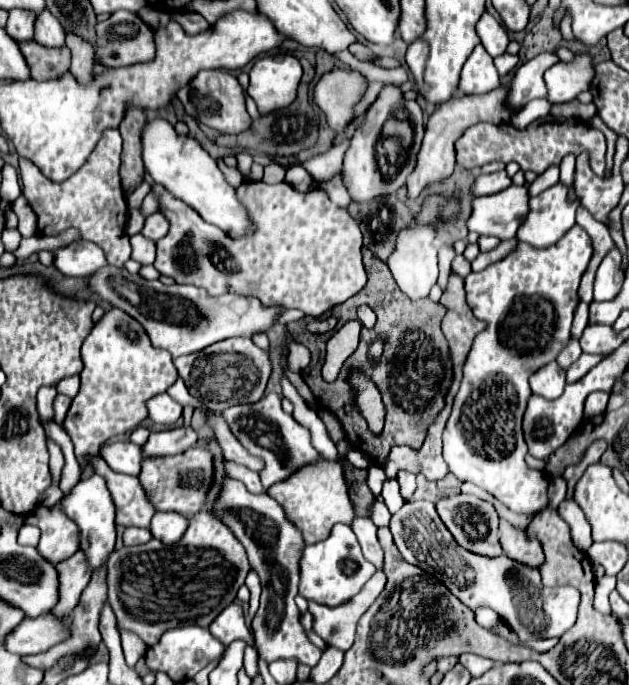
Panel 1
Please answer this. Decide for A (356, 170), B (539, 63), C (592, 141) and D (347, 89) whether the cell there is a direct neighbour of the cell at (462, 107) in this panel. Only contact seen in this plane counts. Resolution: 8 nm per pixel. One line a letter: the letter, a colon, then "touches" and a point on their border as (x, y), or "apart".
A: touches (416, 155)
B: touches (506, 98)
C: touches (470, 127)
D: apart

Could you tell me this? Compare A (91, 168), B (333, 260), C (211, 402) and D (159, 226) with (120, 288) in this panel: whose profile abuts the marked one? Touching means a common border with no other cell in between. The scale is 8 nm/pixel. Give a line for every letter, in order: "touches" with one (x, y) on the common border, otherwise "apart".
A: touches (115, 266)
B: touches (230, 293)
C: touches (211, 344)
D: apart

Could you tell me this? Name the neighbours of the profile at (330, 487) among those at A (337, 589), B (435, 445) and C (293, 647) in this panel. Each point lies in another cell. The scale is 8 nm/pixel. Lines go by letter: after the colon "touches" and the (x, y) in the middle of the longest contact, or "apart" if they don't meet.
A: touches (329, 534)
B: apart
C: touches (286, 517)

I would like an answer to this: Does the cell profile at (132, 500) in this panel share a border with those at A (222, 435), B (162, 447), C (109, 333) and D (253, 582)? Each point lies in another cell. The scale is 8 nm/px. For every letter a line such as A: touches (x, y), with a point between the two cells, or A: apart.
A: apart
B: apart
C: touches (89, 454)
D: apart

